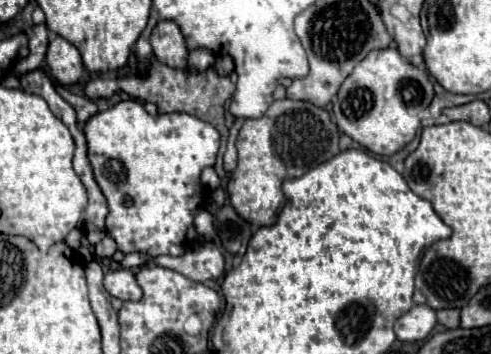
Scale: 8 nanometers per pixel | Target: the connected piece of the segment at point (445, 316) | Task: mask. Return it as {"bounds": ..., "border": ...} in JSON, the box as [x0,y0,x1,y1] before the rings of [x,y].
{"bounds":[437,309,459,329],"border":[[[441,309],[437,311],[437,321],[445,325],[447,329],[457,329],[459,327],[459,311],[457,309]]]}

